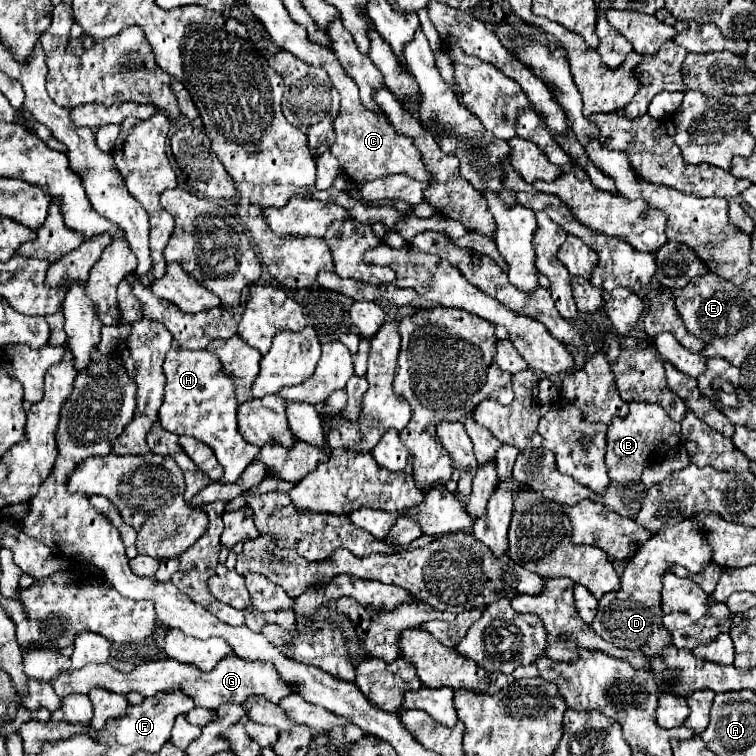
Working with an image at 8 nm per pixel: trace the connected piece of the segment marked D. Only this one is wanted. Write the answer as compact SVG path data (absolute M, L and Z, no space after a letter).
M681 520L673 526L663 526L661 532L651 536L643 548L629 560L623 576L621 576L621 590L609 592L599 600L597 616L591 628L607 642L615 644L617 648L627 650L641 650L653 662L657 674L671 678L669 670L661 664L659 656L661 650L669 646L669 634L661 624L661 576L673 564L681 564L691 574L703 572L713 558L713 548L707 542L707 530L703 530L695 520Z

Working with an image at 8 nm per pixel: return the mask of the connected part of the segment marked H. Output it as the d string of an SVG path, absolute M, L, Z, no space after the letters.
M169 350L163 362L167 376L165 398L159 408L159 422L173 434L187 435L212 447L224 469L221 484L231 484L255 460L259 448L241 438L237 428L237 400L233 382L223 374L221 362L207 350Z

